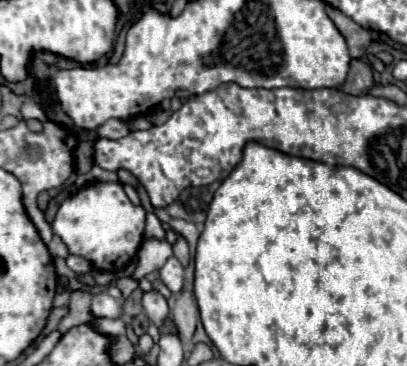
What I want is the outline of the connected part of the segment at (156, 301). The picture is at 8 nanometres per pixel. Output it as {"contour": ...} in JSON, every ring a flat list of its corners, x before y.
{"contour":[[152,290,152,292,144,294,142,302,144,302,144,312,148,314,148,318,154,322,156,328,160,328,168,316,168,304,166,304,164,296,160,292]]}

